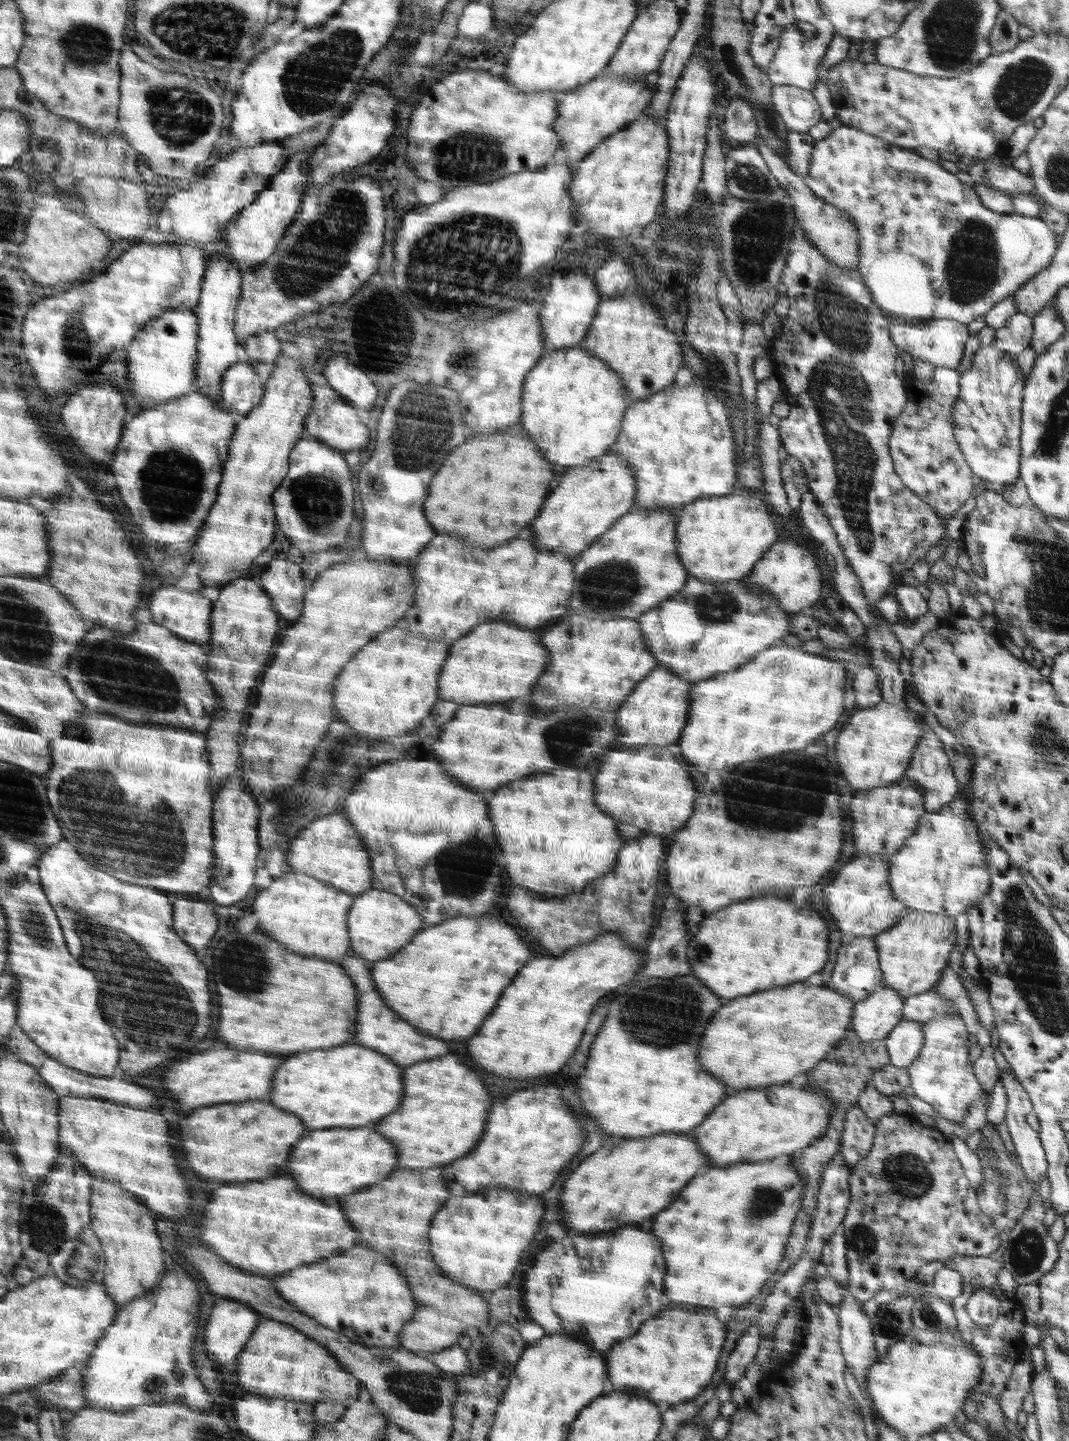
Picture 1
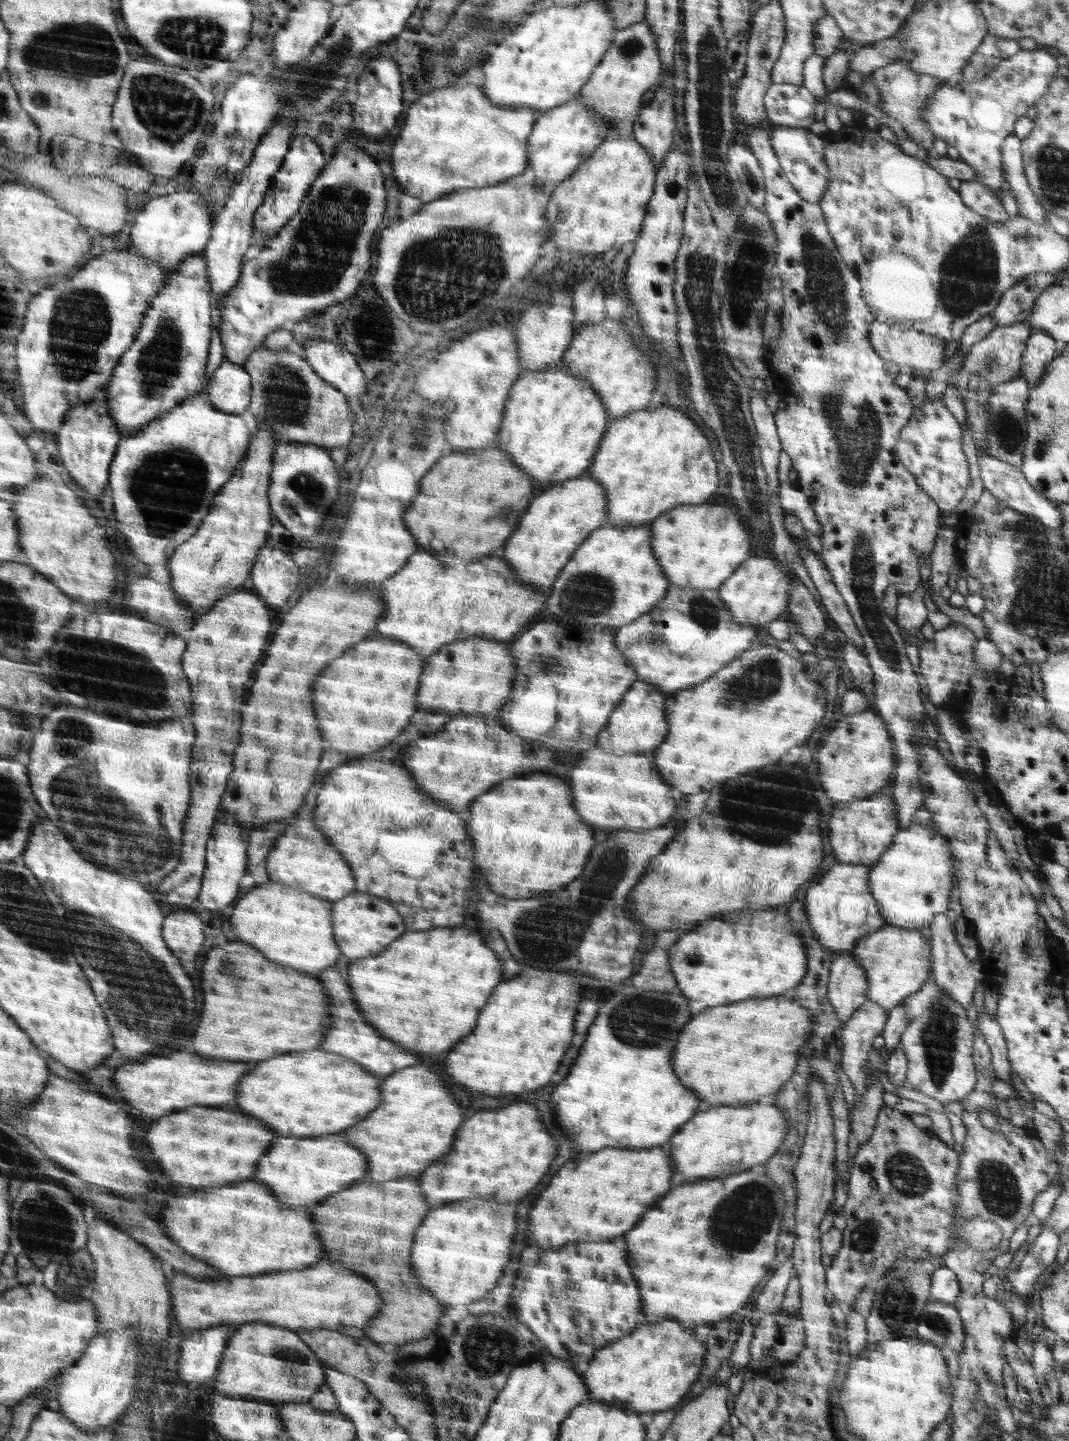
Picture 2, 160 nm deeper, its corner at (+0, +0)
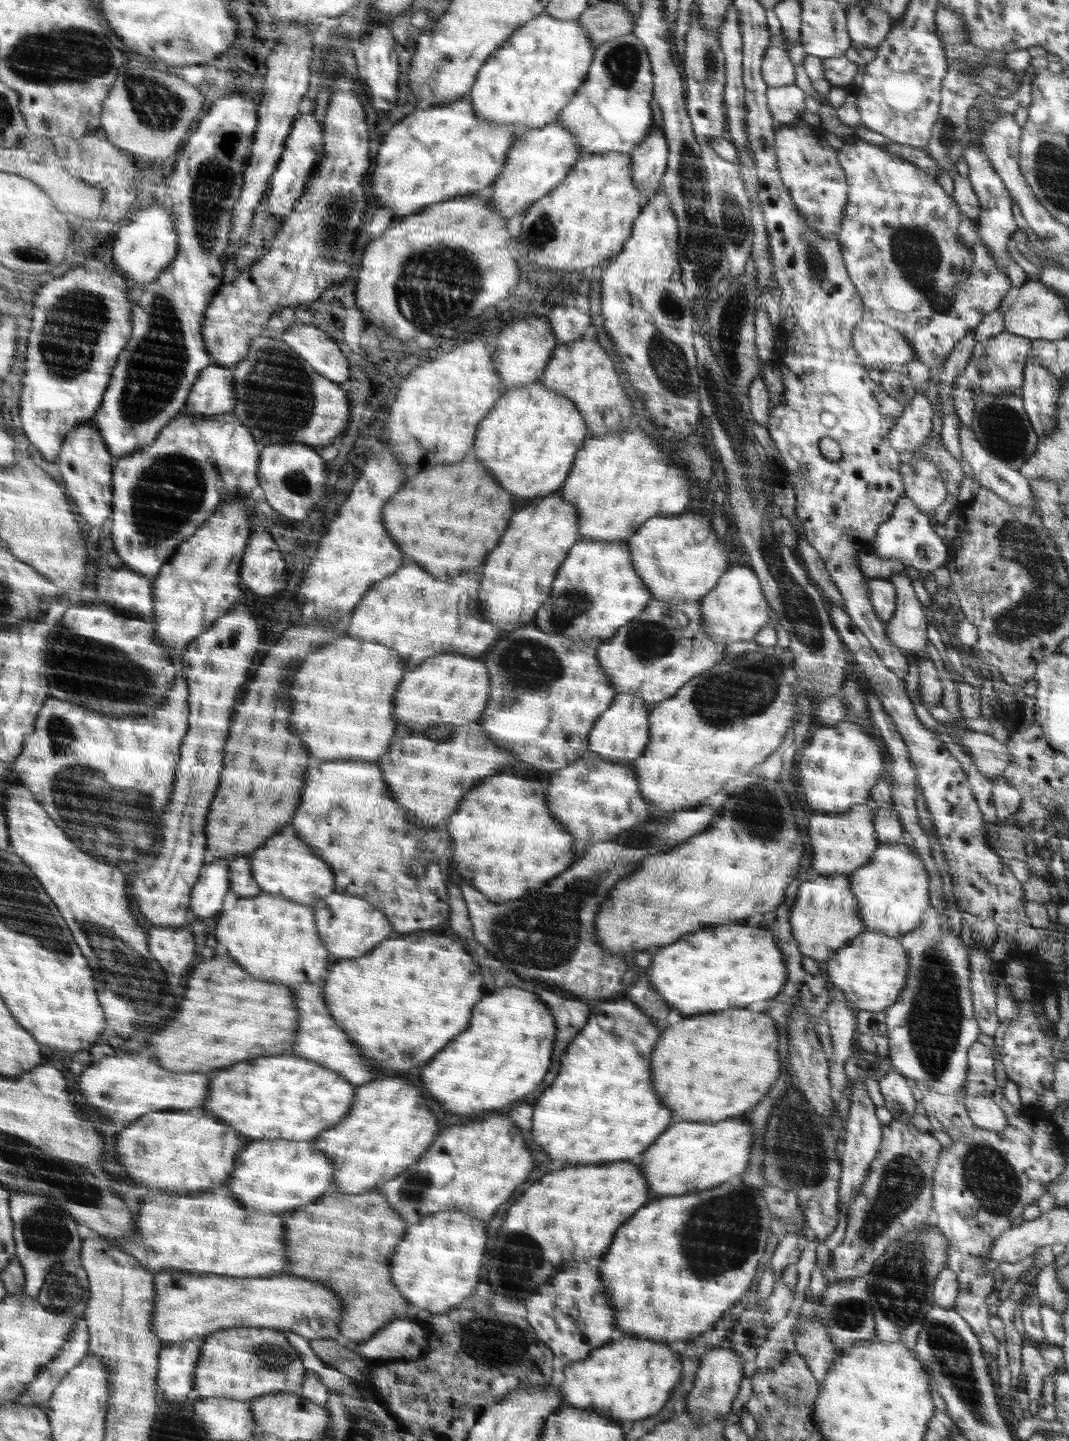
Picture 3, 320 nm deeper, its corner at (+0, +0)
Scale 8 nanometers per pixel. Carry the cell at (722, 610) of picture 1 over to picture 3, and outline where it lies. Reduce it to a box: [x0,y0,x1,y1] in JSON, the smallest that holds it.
[598,599,728,708]

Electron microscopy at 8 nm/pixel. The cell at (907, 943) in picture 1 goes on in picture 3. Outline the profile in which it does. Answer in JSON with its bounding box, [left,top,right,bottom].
[826,931,908,1010]

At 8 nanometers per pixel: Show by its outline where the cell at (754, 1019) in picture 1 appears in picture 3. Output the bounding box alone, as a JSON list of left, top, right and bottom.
[651,1008,778,1124]

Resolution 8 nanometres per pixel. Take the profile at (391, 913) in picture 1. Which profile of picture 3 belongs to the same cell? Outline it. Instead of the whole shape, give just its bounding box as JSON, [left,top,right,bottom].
[313,892,392,960]

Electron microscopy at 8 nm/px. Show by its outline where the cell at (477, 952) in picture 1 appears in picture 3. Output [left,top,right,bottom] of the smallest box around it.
[323,932,484,1077]

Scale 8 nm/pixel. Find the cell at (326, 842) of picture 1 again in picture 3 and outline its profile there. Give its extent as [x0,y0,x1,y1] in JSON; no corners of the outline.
[251,824,335,905]

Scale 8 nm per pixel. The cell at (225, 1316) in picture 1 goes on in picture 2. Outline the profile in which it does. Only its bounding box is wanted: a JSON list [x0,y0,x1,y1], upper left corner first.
[176,1324,236,1383]

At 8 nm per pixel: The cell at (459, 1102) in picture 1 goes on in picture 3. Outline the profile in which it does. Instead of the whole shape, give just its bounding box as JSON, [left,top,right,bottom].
[314,1076,438,1194]

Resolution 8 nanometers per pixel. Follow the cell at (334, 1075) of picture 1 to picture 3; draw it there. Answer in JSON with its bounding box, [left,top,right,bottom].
[202,1052,355,1141]

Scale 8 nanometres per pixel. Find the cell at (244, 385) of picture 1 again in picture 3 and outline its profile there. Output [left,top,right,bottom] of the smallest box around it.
[182,365,235,416]

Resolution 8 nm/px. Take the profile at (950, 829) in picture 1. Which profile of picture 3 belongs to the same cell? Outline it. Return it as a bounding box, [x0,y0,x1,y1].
[849,839,931,937]

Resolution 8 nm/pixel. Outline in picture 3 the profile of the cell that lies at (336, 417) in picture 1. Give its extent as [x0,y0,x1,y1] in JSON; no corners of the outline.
[232,336,350,448]

